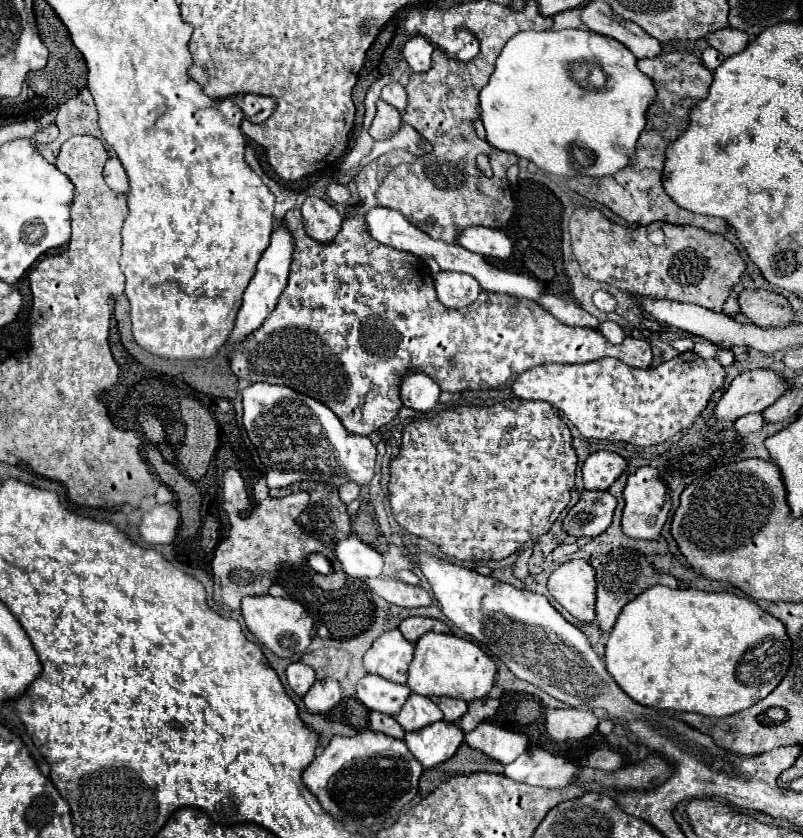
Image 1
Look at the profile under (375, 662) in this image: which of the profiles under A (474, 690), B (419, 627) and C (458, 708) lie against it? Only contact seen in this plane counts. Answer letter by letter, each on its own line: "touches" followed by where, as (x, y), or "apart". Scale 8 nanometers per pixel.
A: touches (409, 664)
B: touches (404, 637)
C: apart

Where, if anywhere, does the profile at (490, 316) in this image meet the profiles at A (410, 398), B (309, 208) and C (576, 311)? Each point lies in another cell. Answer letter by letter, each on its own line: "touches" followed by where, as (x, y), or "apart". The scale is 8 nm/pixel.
A: touches (416, 372)
B: touches (317, 239)
C: touches (562, 321)

